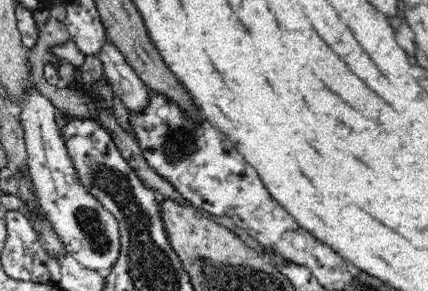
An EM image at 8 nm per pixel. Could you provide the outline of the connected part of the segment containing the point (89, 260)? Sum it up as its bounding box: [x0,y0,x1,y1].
[18,84,120,271]

